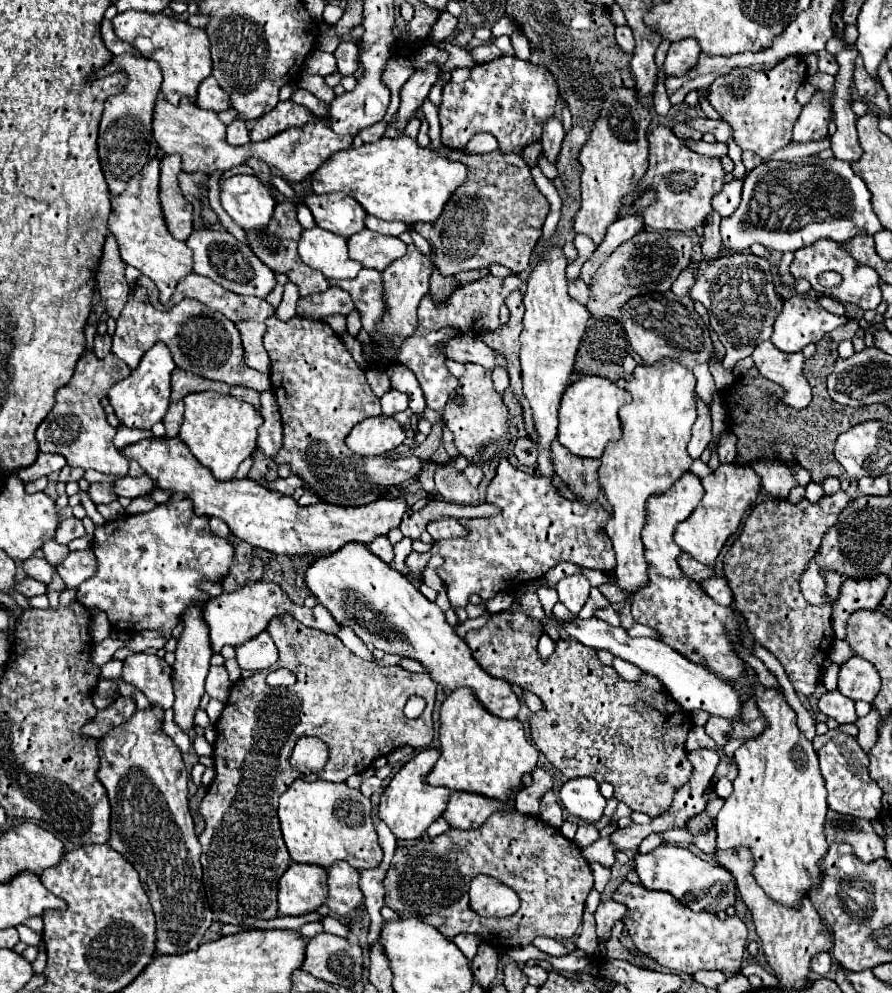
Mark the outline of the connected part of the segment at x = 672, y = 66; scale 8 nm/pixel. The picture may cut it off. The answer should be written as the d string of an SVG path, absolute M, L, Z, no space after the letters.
M685 39L685 41L675 41L669 47L667 59L665 59L665 73L671 77L683 77L689 69L695 67L699 61L699 43L695 39Z

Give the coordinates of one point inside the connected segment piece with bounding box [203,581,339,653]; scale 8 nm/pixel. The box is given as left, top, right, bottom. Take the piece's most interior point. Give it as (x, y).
(233, 618)

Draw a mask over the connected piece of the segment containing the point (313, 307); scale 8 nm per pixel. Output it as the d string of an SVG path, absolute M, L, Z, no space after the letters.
M329 287L325 293L317 293L305 299L299 299L297 313L301 317L311 317L311 319L325 319L327 315L349 315L355 309L353 299L349 297L347 291L339 287Z

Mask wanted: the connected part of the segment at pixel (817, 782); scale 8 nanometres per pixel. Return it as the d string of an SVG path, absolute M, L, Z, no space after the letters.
M757 685L755 701L769 725L759 737L749 739L743 747L735 751L739 775L733 781L733 793L729 795L729 799L725 799L725 805L717 815L717 849L735 849L735 847L751 849L755 861L753 877L759 883L759 887L775 903L781 903L789 909L799 909L801 899L809 895L809 891L817 887L823 877L821 861L829 849L829 843L825 839L827 789L819 771L817 753L811 741L797 729L797 715L787 705L781 691Z

